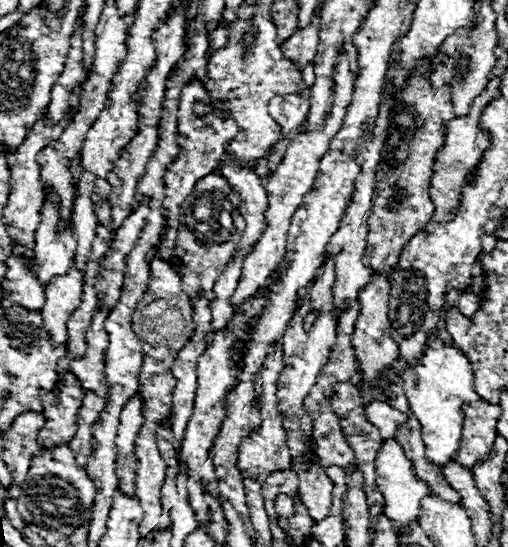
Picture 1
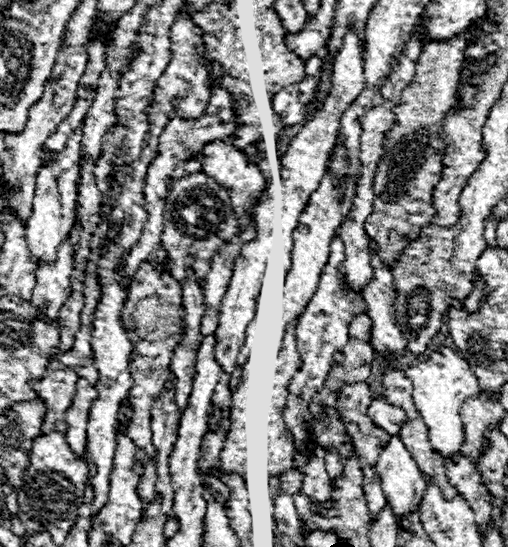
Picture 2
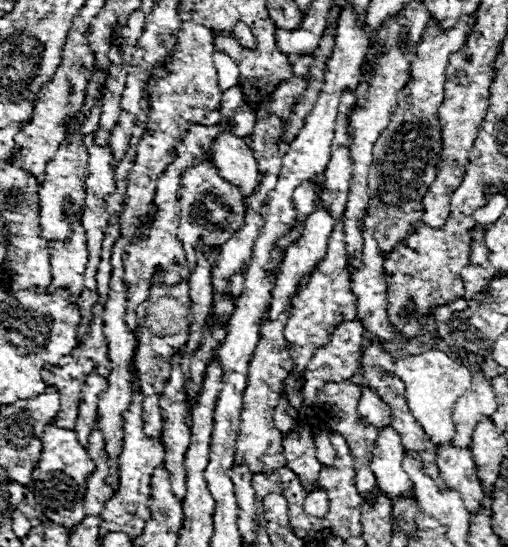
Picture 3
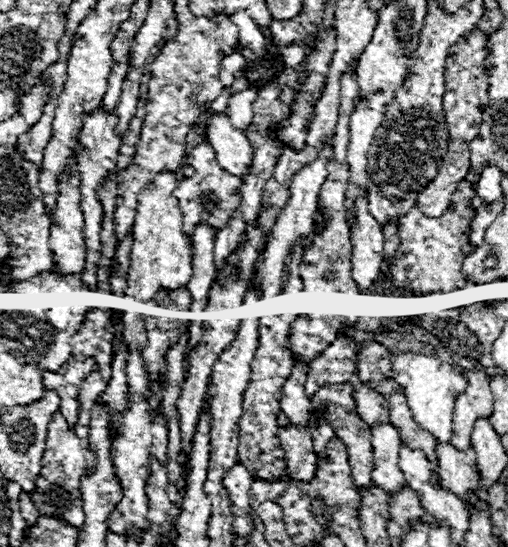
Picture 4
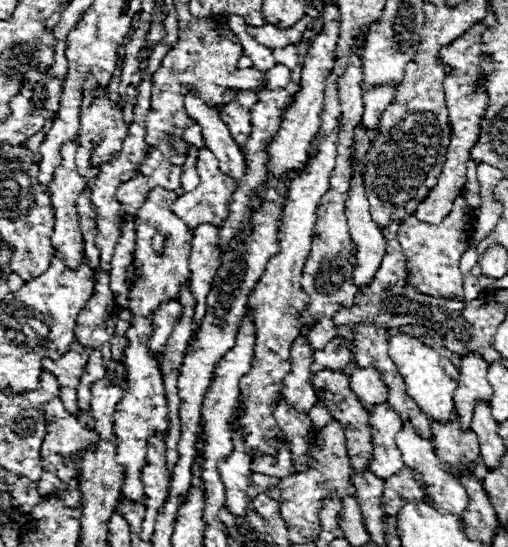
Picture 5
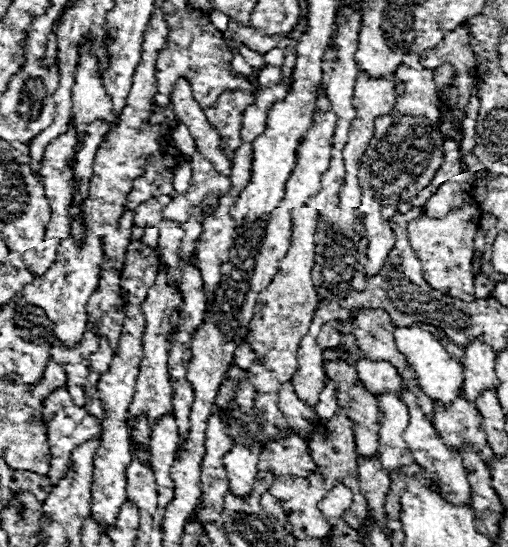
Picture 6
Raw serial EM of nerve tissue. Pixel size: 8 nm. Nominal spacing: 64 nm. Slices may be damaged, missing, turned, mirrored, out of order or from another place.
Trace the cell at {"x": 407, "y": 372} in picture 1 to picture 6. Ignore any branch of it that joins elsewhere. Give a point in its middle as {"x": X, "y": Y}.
{"x": 441, "y": 377}

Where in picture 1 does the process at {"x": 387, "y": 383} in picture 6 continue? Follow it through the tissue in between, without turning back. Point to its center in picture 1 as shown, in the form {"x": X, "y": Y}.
{"x": 388, "y": 419}

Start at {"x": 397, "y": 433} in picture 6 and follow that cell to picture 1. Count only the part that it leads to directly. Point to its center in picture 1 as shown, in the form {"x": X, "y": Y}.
{"x": 403, "y": 491}

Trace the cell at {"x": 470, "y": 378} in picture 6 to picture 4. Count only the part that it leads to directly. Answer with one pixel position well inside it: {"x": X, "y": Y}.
{"x": 477, "y": 402}

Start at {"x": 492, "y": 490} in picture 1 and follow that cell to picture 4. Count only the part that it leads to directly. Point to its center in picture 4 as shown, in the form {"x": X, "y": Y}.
{"x": 492, "y": 458}

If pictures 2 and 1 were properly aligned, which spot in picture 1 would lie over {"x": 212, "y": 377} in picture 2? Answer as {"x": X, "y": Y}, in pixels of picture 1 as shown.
{"x": 217, "y": 381}

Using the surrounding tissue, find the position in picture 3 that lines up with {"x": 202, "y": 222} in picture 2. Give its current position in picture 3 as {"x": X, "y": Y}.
{"x": 217, "y": 221}

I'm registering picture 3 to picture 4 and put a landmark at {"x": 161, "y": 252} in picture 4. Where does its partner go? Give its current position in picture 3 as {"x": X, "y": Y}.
{"x": 161, "y": 257}

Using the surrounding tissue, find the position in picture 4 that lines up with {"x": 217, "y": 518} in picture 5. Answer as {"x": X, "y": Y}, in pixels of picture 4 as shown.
{"x": 217, "y": 529}

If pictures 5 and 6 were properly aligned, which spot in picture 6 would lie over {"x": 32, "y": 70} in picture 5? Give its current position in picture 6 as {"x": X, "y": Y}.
{"x": 24, "y": 72}

